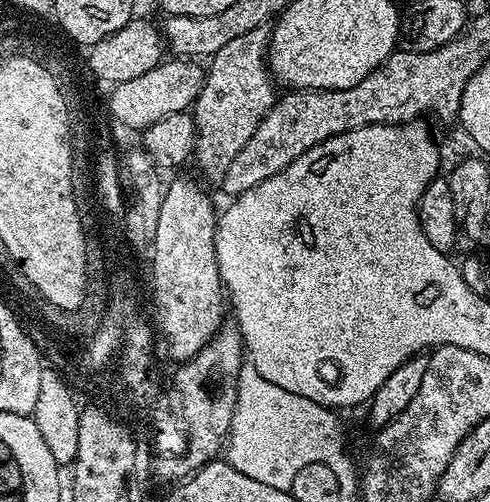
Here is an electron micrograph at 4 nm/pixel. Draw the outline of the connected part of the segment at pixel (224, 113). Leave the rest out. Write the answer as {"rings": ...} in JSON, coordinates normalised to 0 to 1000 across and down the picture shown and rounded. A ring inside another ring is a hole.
{"rings":[[[547,52],[512,58],[512,66],[496,66],[496,74],[480,74],[465,90],[455,90],[455,98],[424,120],[418,161],[390,215],[402,259],[392,323],[418,347],[420,367],[457,367],[480,305],[512,281],[512,265],[520,265],[567,195],[569,181],[545,124],[551,68]]]}

